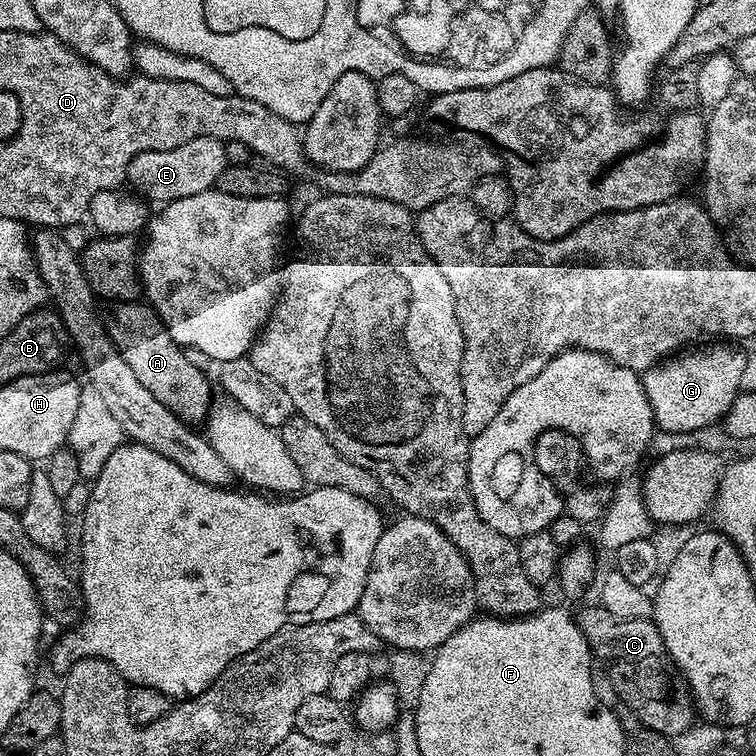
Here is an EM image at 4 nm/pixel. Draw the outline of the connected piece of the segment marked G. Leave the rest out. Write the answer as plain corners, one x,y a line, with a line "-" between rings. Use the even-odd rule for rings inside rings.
708,342
705,344
708,344
705,348
693,347
691,350
673,354
643,373
642,379
646,390
646,398
652,407
652,417
656,419
657,429
665,432
695,434
695,432
702,431
703,428
710,427
711,424
719,425
730,410
736,396
745,387
744,371
748,368
748,360
736,349
739,347
728,342

